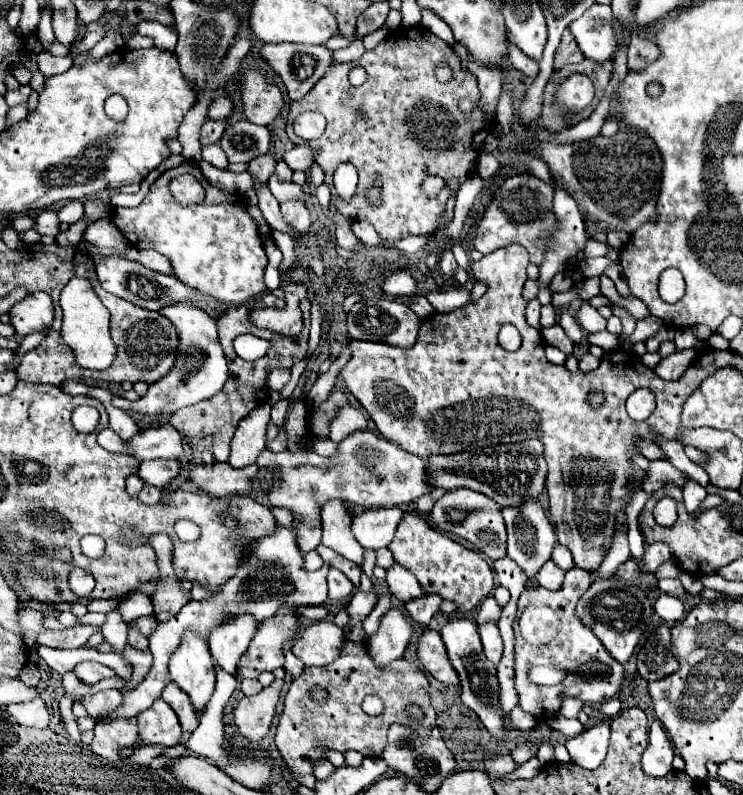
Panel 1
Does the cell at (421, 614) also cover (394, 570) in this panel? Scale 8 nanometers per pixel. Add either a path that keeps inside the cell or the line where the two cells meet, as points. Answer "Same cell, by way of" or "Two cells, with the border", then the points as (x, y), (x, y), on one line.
Two cells, with the border (405, 604), (406, 602), (427, 596), (428, 594)

